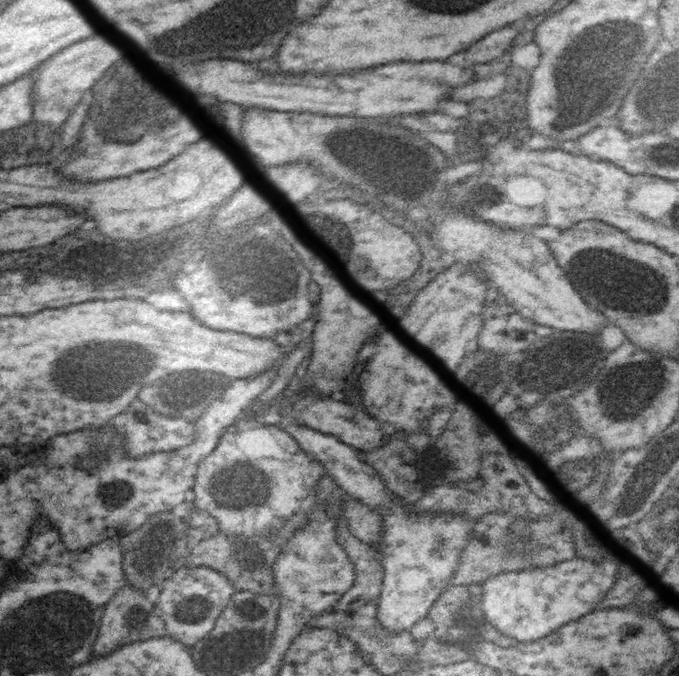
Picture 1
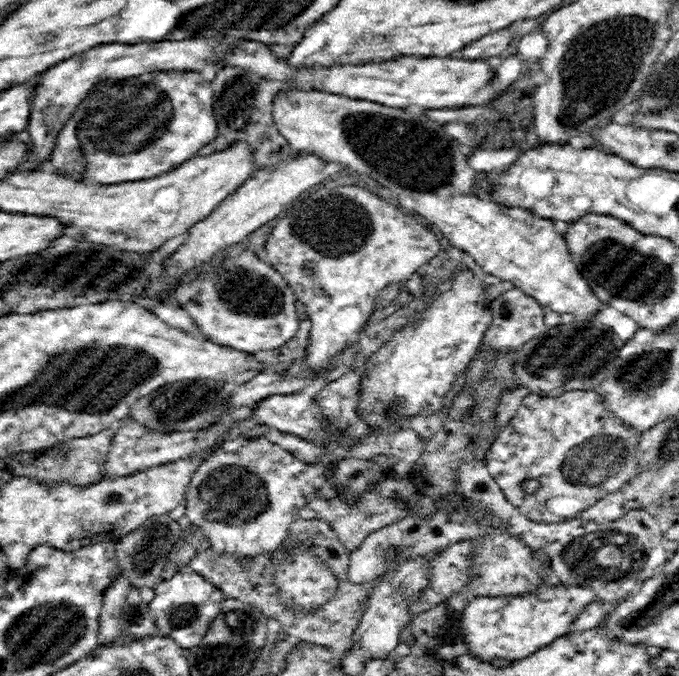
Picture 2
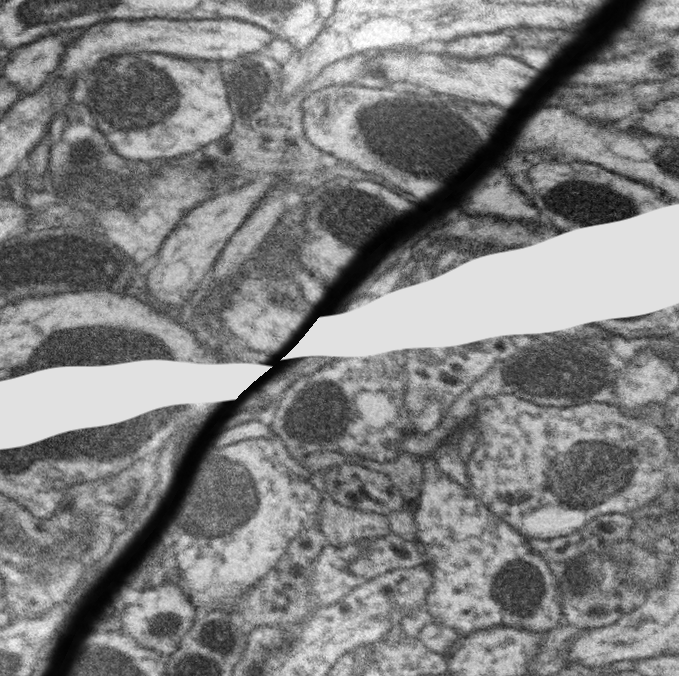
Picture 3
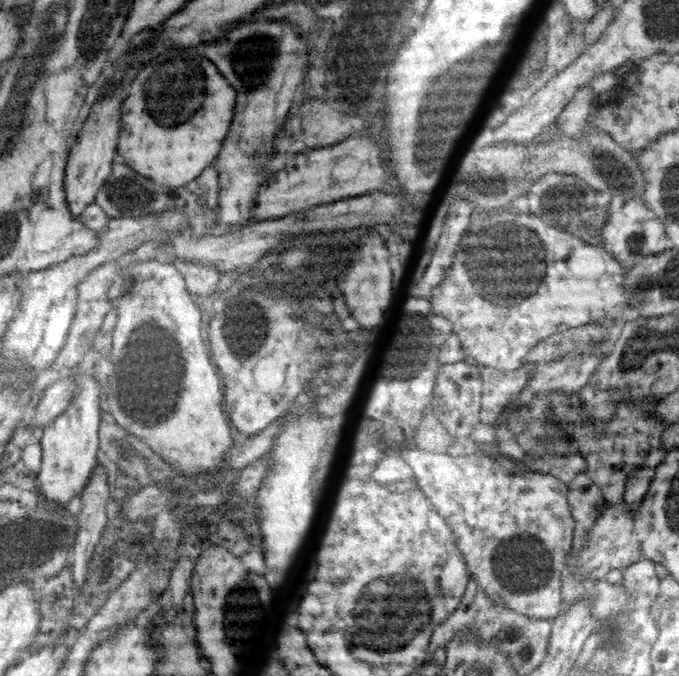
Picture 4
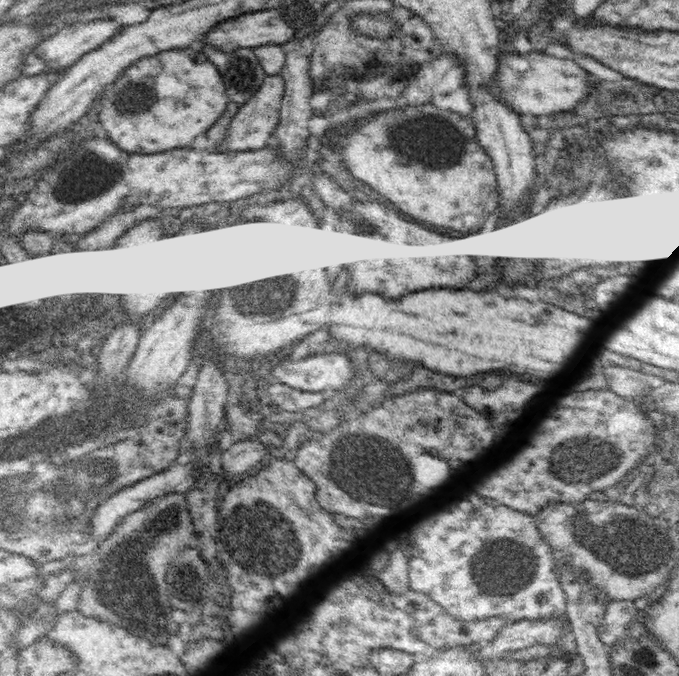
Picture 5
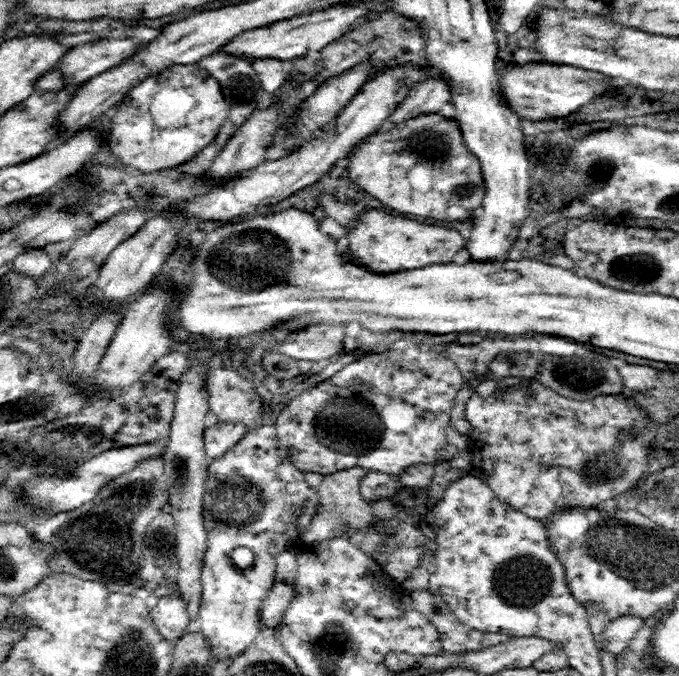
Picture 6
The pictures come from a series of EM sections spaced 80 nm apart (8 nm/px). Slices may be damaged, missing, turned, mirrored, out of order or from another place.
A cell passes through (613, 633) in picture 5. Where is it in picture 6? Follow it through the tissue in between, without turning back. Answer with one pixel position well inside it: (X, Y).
(617, 637)

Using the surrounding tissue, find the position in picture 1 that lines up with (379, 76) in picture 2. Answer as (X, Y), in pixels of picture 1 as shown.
(367, 88)

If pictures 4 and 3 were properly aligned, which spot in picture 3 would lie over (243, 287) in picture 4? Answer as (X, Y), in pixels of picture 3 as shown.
(317, 206)

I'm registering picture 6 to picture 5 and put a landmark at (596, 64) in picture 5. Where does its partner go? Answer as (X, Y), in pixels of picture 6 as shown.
(589, 69)

